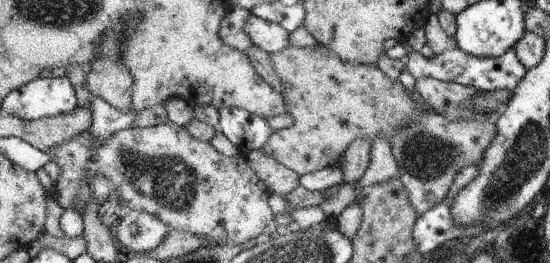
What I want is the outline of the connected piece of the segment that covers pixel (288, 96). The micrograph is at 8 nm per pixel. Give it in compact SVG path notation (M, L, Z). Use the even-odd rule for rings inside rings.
M323 44L304 48L287 45L285 49L270 54L270 58L271 66L282 82L285 112L293 117L293 126L272 133L260 150L300 176L321 171L344 157L345 151L357 139L368 140L372 145L383 137L391 145L394 136L410 122L417 122L430 112L437 113L419 93L416 92L414 96L399 79L387 77L377 65L343 61L329 46Z

